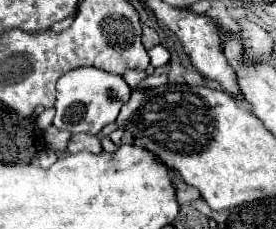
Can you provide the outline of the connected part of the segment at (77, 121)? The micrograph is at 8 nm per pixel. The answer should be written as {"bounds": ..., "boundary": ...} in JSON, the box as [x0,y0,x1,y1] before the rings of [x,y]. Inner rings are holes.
{"bounds":[53,67,131,135],"boundary":[[[79,67],[63,75],[57,83],[57,115],[53,125],[69,133],[91,133],[97,135],[107,123],[115,123],[123,103],[131,97],[131,87],[123,81],[121,75],[107,73],[95,67]]]}

